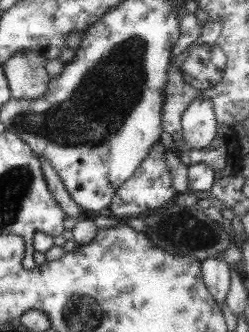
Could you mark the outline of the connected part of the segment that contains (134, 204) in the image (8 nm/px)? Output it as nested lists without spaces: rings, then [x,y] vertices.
[[[158,141],[150,149],[149,156],[138,165],[137,172],[117,190],[108,208],[116,217],[124,217],[124,215],[132,217],[132,215],[144,213],[146,209],[158,209],[162,205],[175,201],[178,193],[171,187],[171,179],[166,163],[164,163],[163,152],[163,146]]]

